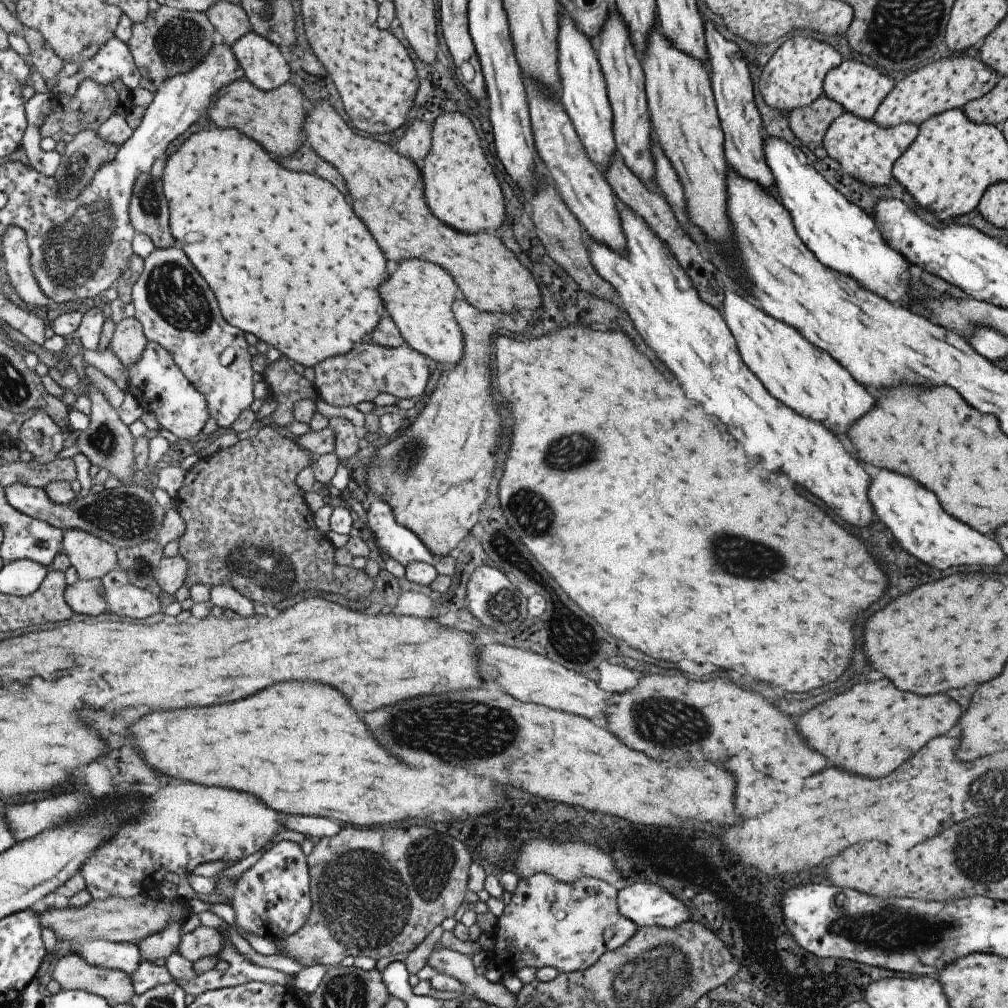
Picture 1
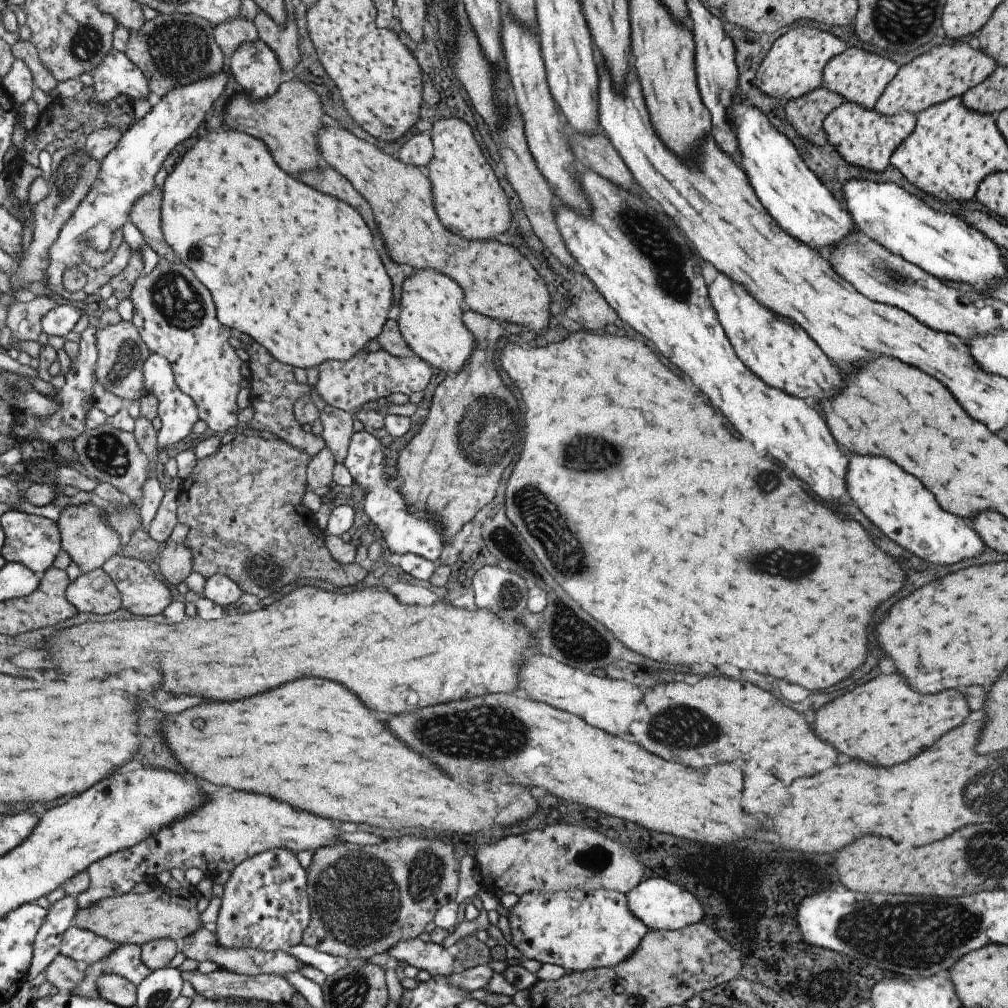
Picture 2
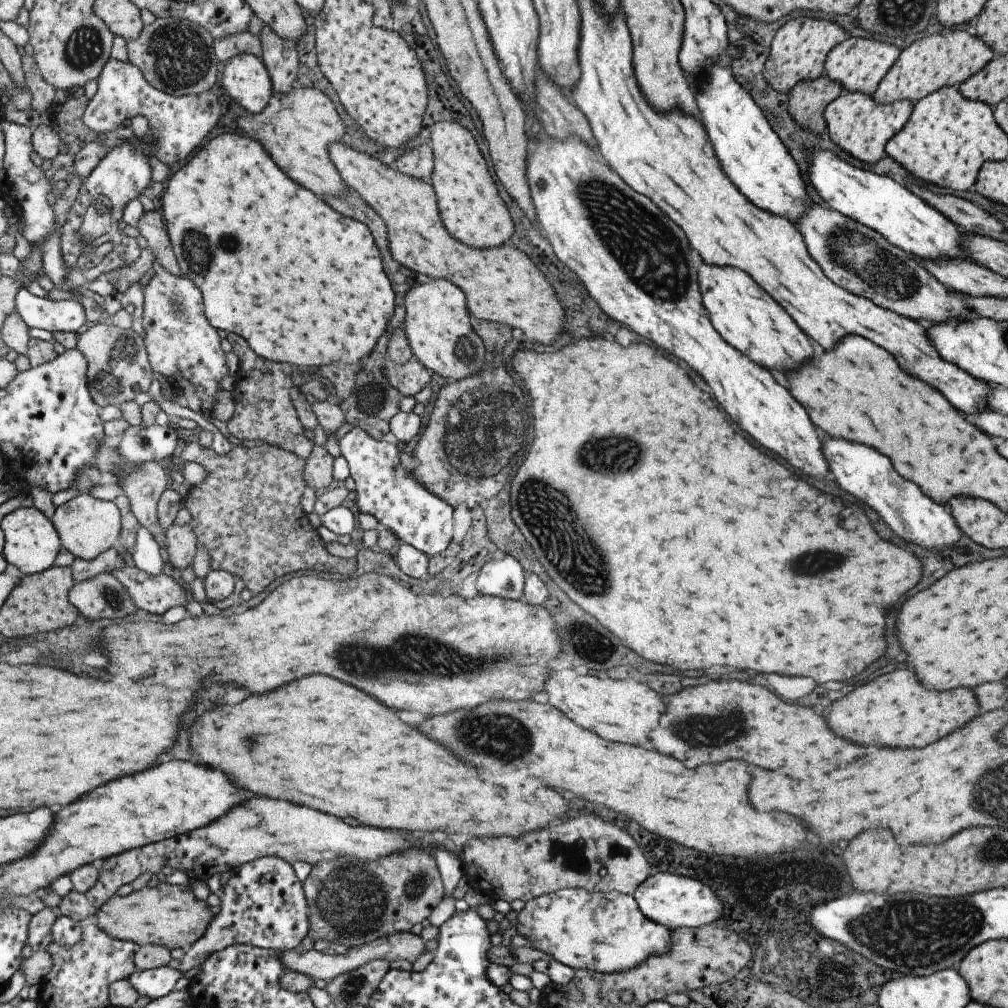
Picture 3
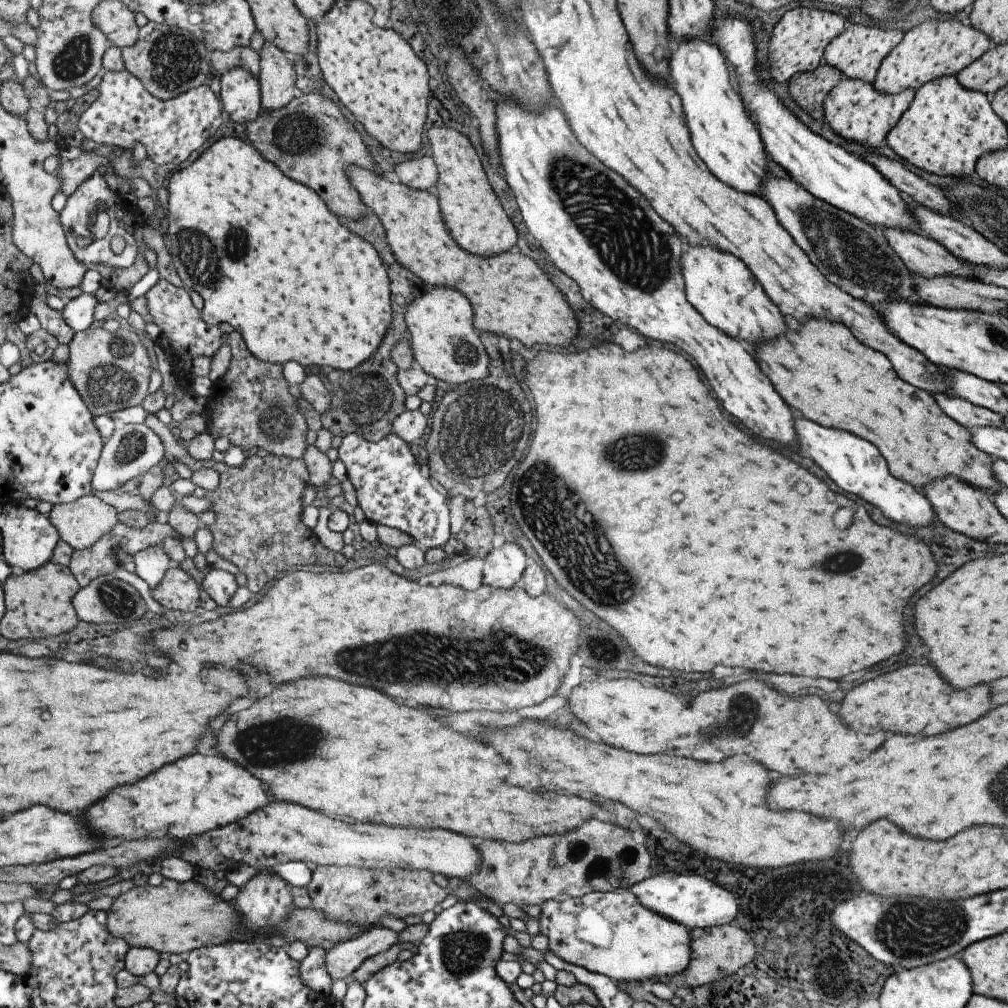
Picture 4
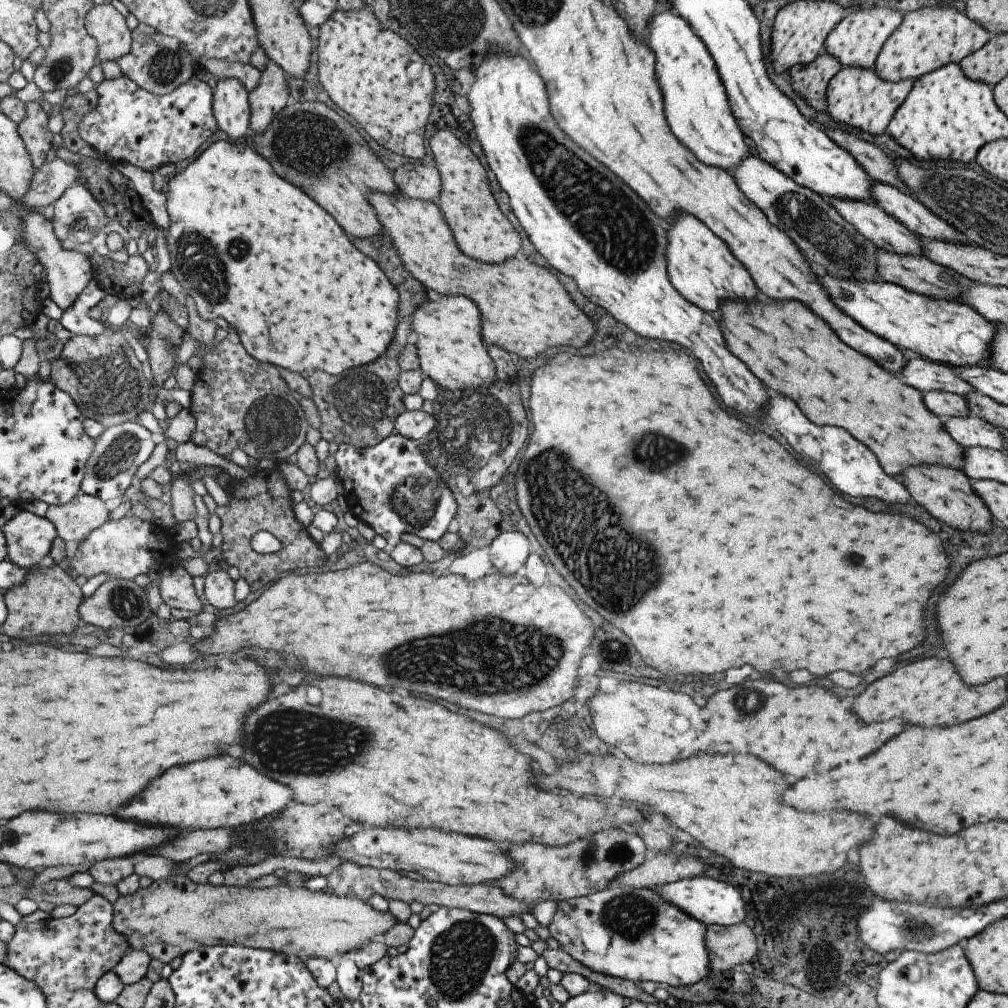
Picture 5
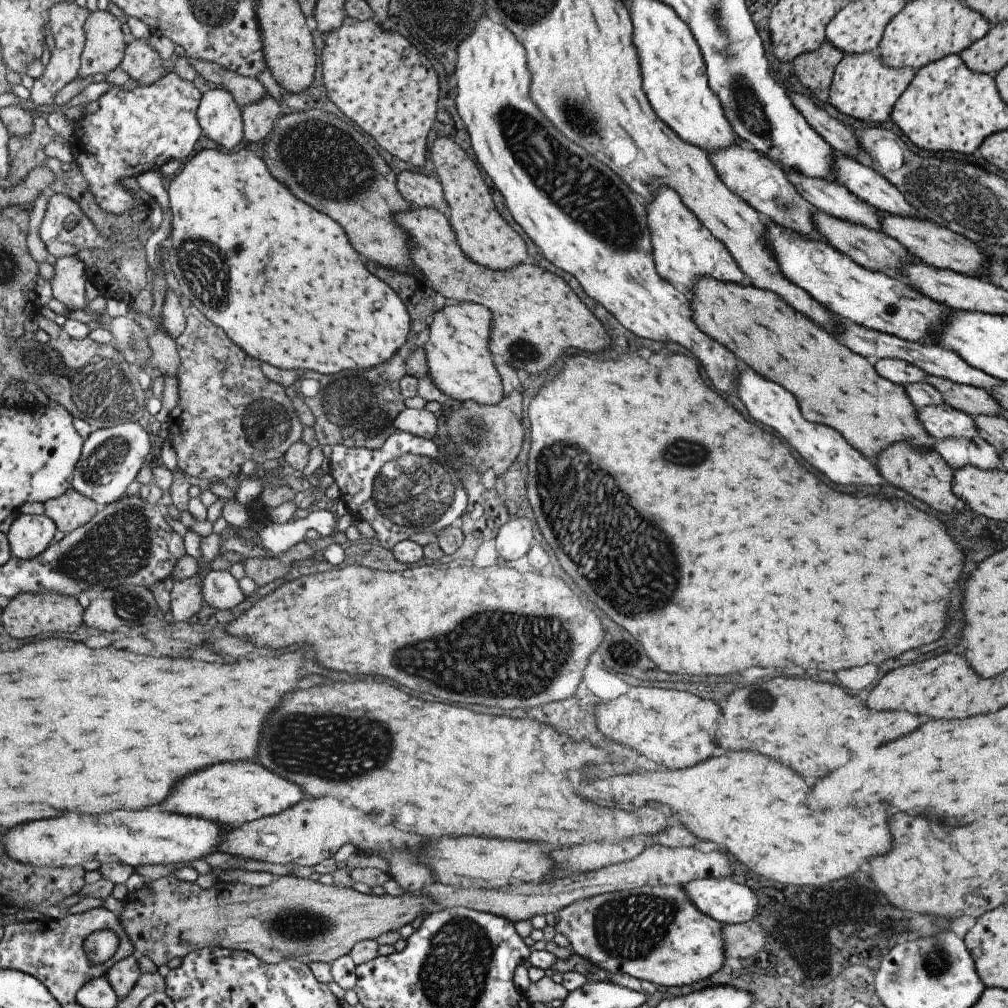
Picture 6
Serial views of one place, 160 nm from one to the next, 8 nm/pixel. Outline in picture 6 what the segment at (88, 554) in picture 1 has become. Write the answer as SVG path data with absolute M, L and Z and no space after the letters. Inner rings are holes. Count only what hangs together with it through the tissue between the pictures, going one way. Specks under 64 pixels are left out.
M69 487L63 495L43 503L43 514L54 522L57 531L68 535L97 512L95 504L90 498Z

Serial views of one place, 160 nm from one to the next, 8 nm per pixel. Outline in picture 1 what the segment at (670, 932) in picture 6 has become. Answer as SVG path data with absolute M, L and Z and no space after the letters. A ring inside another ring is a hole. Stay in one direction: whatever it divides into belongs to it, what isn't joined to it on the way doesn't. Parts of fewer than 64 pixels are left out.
M545 873L521 877L512 891L509 903L503 907L490 935L495 938L494 950L489 953L493 961L505 962L509 968L551 967L558 973L582 971L589 968L605 951L619 948L638 929L636 924L623 918L616 907L618 889L602 880L581 877L571 883L564 883Z

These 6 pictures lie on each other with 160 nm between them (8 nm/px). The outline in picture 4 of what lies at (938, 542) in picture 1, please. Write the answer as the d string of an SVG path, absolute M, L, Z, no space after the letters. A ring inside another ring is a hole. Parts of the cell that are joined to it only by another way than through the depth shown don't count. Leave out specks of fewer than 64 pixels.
M795 420L795 432L799 452L809 456L833 482L847 494L855 494L861 500L877 506L881 514L897 524L905 526L927 526L933 520L934 510L924 494L917 494L909 484L895 480L885 466L885 460L877 448L853 434L821 428L809 420Z

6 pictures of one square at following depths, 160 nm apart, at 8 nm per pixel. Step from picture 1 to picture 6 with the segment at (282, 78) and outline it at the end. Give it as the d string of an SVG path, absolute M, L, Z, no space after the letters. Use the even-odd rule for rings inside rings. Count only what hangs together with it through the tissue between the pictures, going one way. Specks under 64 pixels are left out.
M225 88L203 93L195 114L201 132L209 140L230 151L243 144L240 107Z

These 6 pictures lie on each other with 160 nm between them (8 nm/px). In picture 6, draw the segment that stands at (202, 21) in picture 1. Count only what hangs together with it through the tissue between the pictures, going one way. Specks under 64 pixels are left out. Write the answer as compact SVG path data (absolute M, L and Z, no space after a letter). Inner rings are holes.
M133 37L126 44L119 65L127 77L143 86L149 86L164 74L164 69L159 67L161 61L159 54L147 43L147 38Z

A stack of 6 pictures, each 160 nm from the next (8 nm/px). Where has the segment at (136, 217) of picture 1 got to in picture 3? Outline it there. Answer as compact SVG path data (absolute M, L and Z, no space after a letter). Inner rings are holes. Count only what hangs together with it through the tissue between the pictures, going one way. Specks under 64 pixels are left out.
M154 209L143 211L135 227L140 234L139 241L153 253L154 260L167 272L179 275L180 270L177 259L173 254L162 216Z

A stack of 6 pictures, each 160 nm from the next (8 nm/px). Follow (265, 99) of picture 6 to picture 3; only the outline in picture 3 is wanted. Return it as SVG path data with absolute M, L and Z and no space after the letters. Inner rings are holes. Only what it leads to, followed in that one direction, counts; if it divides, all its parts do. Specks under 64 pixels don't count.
M269 25L262 26L258 39L261 47L259 57L269 73L272 92L279 94L290 92L299 68L295 40L282 39L269 28Z

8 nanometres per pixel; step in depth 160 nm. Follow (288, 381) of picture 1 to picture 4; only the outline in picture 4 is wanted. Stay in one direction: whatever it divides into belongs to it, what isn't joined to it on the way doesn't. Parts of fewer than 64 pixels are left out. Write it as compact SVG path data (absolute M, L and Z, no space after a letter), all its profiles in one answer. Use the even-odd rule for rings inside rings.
M238 332L228 334L228 343L232 354L229 367L220 379L212 383L207 396L205 409L211 421L207 432L214 439L226 436L228 445L237 446L242 451L257 446L277 456L301 459L308 428L295 398L289 393L282 364L255 358Z

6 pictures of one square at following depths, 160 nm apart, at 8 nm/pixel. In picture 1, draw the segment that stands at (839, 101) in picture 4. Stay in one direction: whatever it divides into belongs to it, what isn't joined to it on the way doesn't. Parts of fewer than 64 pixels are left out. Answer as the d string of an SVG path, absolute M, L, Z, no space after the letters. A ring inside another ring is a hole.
M843 112L830 122L823 135L822 145L826 156L836 160L845 174L871 187L883 186L891 180L893 163L907 150L917 133L918 126L911 123L899 123L897 126L884 129L872 120Z

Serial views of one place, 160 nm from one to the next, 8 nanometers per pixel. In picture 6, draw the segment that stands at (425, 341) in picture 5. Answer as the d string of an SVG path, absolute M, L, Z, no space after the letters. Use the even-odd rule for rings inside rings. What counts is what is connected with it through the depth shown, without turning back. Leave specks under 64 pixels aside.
M456 301L455 304L436 309L428 326L429 338L423 345L428 377L451 400L460 403L472 401L478 405L497 404L502 393L495 359L488 349L491 313L483 305Z

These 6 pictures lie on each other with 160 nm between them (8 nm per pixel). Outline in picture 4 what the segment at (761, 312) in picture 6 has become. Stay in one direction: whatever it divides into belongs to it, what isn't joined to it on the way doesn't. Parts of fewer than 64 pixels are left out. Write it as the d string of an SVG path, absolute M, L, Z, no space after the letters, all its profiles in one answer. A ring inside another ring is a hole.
M809 320L809 324L803 324L797 334L787 330L775 340L761 343L750 350L761 372L771 380L773 388L791 408L799 410L807 420L813 420L819 426L839 428L875 444L875 448L885 458L891 476L895 476L897 480L909 482L913 486L923 486L937 478L953 477L989 495L996 493L1002 484L993 476L993 457L970 443L970 429L957 424L941 412L931 394L899 380L883 354L863 346L849 332L850 330L841 324ZM815 380L827 382L827 388L821 388L821 384L817 384Z

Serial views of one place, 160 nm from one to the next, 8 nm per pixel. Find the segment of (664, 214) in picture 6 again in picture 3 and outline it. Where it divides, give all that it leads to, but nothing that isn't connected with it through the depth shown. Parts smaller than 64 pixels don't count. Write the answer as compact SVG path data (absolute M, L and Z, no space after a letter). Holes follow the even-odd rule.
M701 264L697 282L709 322L721 338L765 370L789 372L811 358L813 348L789 314L777 306L745 272Z

